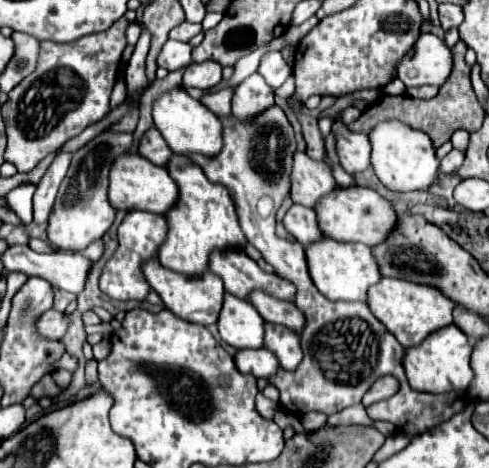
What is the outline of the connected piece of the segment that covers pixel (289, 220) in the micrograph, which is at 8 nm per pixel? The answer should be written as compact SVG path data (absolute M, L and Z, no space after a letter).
M292 205L282 223L286 223L286 231L302 245L308 245L312 241L318 241L322 239L322 233L318 229L318 223L316 223L316 213L314 209L310 207L304 207L304 205Z

